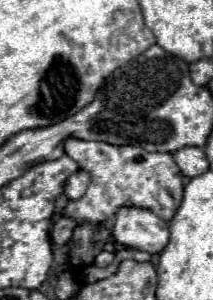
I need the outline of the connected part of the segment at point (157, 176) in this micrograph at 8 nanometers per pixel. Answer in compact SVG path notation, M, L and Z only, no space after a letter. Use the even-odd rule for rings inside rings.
M68 138L64 142L64 150L68 156L72 156L72 160L76 160L78 168L88 172L90 176L86 194L82 196L82 200L68 202L64 216L112 228L116 212L124 206L148 208L156 212L156 216L160 216L162 220L172 220L172 216L176 214L182 202L184 186L172 154L146 152L140 146L114 146L108 142L74 140L74 138Z

